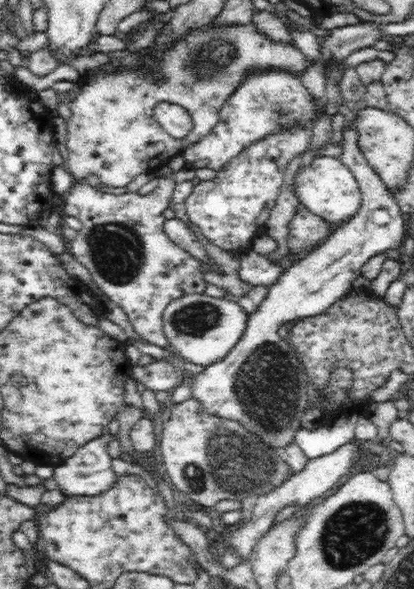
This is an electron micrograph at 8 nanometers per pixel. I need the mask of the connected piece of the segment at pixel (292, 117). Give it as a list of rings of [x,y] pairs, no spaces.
[[[280,67],[249,69],[236,91],[225,101],[212,131],[182,152],[186,161],[184,167],[193,170],[209,167],[218,171],[253,142],[261,141],[261,138],[285,129],[285,126],[304,123],[313,114],[314,100],[302,84],[300,75],[282,71]]]

